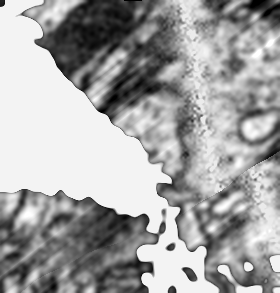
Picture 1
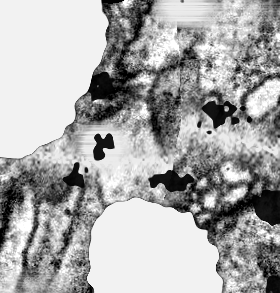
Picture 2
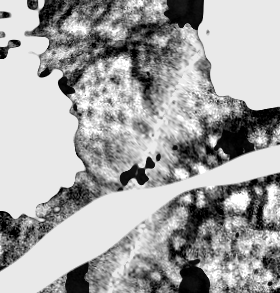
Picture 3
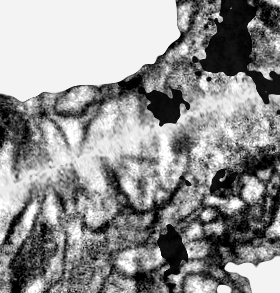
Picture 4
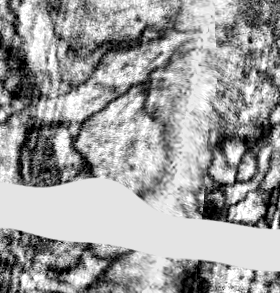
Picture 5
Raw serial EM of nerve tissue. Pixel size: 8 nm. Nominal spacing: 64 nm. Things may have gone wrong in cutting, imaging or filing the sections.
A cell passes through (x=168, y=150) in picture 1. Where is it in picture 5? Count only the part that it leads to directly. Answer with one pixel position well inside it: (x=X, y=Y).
(x=122, y=145)

